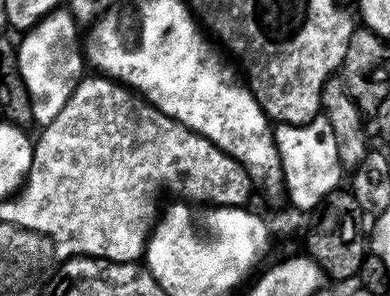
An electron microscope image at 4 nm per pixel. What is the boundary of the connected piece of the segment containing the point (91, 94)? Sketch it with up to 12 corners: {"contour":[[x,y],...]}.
{"contour":[[107,78],[35,141],[20,220],[141,259],[155,188],[244,208],[248,169]]}

